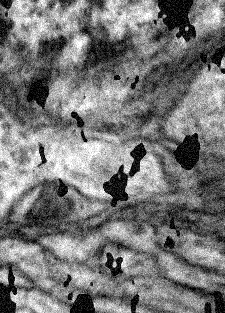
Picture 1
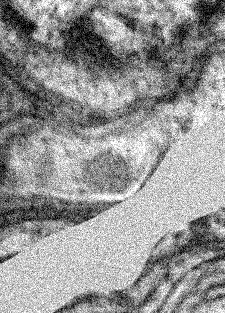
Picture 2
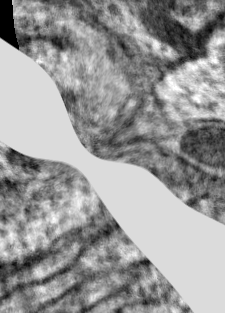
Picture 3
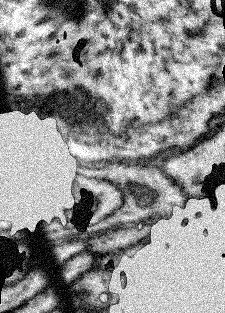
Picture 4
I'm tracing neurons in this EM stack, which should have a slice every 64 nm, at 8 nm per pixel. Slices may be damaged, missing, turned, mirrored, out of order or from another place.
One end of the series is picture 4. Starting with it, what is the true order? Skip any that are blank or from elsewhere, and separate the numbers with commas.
4, 2, 1, 3

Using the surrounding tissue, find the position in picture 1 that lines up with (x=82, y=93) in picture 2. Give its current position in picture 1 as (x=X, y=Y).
(x=112, y=109)

